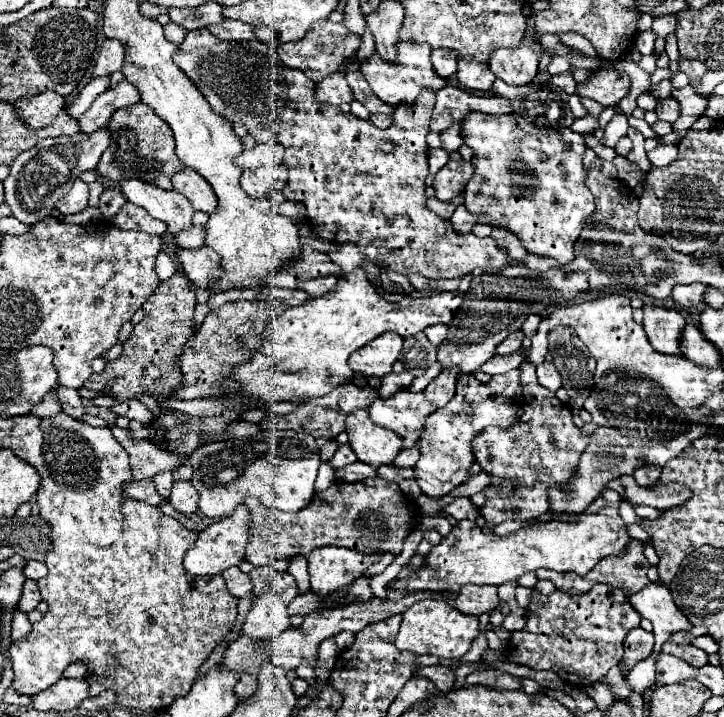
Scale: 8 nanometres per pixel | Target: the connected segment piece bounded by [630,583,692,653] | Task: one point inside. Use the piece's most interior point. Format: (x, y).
(655, 603)

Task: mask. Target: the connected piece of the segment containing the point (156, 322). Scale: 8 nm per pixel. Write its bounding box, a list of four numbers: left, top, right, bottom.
[84,271,196,401]

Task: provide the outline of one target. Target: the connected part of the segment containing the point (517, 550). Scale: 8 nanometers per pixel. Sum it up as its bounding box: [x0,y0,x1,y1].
[408,489,630,592]

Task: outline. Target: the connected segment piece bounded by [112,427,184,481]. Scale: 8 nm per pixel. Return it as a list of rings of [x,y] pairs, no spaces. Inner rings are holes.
[[[112,427],[112,435],[116,437],[116,441],[130,455],[130,465],[132,465],[134,481],[152,479],[154,475],[158,475],[162,471],[174,471],[174,469],[178,469],[184,463],[176,455],[156,447],[152,441],[146,441],[146,439],[132,441],[130,435],[128,435],[128,429]]]

